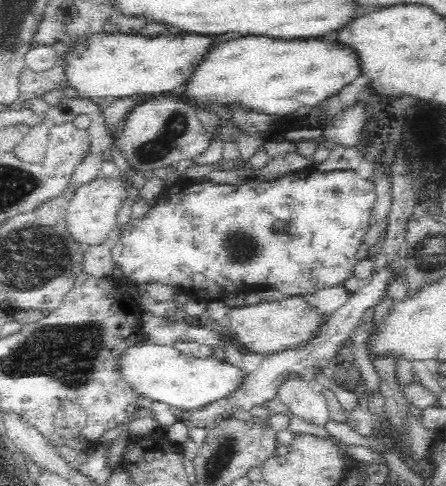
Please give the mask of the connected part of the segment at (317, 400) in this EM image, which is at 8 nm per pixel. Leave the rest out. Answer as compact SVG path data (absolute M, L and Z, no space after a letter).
M288 375L277 390L279 399L291 413L314 426L324 426L330 418L326 399L298 375Z

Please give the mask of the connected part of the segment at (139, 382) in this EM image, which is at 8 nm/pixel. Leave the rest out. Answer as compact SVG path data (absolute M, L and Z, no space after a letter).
M141 335L134 345L126 348L118 356L118 375L124 379L139 396L146 396L153 402L164 402L174 412L184 416L188 411L198 410L216 402L220 398L226 398L232 394L240 382L244 373L234 365L216 357L198 358L187 357L177 348L169 345L156 345L152 339L144 340Z

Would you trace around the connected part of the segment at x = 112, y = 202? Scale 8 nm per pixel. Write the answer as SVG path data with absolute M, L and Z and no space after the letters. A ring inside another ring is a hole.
M118 175L114 178L94 179L88 184L79 186L70 200L68 212L65 212L68 230L72 232L72 238L76 242L86 246L96 246L110 236L110 232L117 226L116 216L120 204L129 196L125 183L126 180L121 180Z

